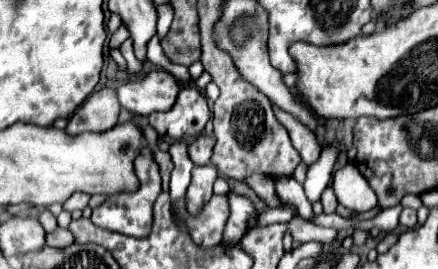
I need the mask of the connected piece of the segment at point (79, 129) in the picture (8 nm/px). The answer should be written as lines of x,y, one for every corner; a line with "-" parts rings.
106,87
102,89
100,97
88,97
84,105
72,115
68,121
66,133
78,135
84,131
108,131
118,123
120,115
120,103
116,97
116,89

